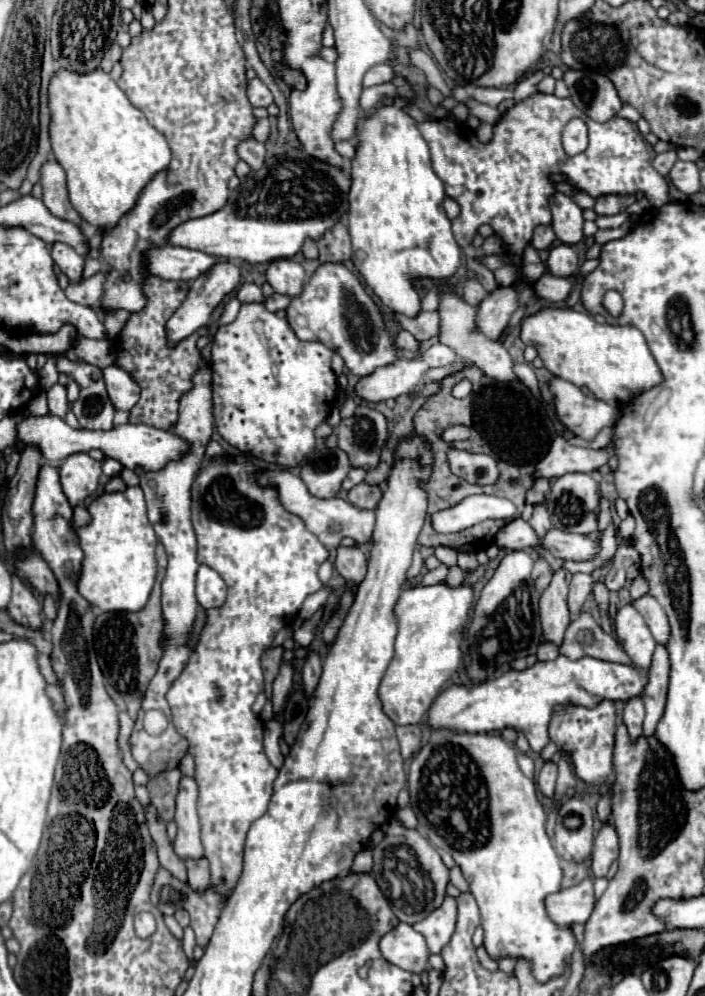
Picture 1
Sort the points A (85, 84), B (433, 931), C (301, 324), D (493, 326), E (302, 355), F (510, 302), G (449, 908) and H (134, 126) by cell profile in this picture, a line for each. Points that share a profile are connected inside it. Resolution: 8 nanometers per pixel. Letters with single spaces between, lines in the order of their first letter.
A H
B G
C
D F
E

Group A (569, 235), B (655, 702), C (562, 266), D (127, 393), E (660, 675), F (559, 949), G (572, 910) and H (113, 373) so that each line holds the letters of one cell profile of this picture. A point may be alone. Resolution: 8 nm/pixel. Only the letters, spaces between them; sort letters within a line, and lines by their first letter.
A
B E
C
D H
F
G

